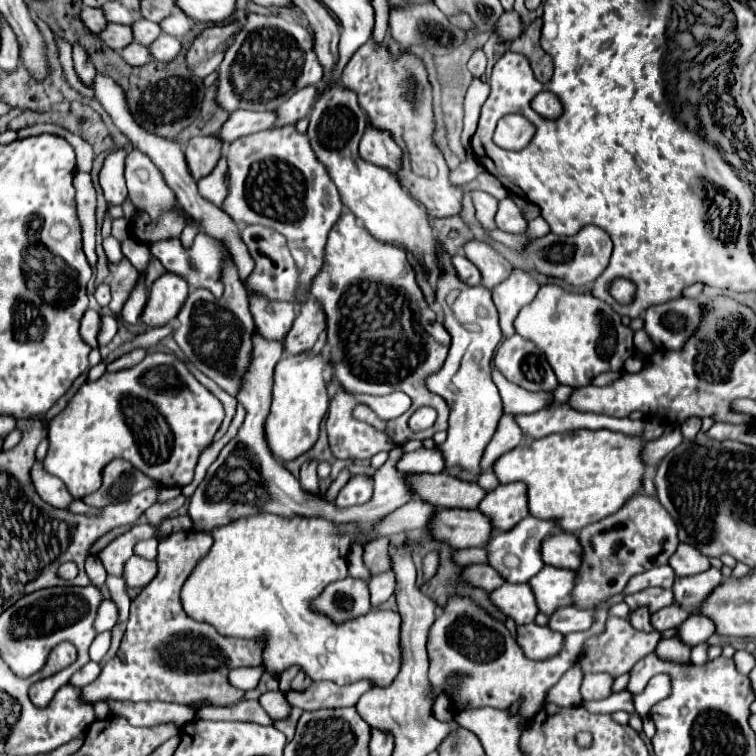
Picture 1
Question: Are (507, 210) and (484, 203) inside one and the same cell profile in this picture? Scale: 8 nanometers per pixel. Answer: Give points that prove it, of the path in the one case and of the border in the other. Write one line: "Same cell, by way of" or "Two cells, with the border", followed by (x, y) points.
Two cells, with the border (497, 229), (495, 217), (496, 212), (498, 211), (499, 202)

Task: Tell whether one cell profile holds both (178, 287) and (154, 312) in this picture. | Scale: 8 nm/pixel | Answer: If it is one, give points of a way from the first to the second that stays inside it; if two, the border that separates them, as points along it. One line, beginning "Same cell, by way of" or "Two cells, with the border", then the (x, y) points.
Same cell, by way of (171, 301), (156, 314)

